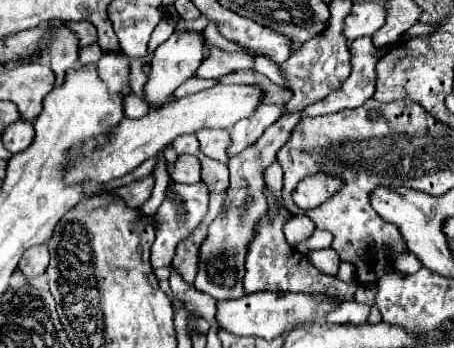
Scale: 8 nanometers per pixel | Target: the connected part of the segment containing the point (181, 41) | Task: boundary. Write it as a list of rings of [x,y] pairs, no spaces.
[[[185,29],[183,31],[175,31],[165,43],[161,43],[155,49],[155,55],[153,55],[153,61],[151,61],[151,75],[149,75],[147,85],[145,85],[147,103],[149,105],[163,105],[167,95],[171,95],[183,81],[193,77],[197,67],[203,61],[203,49],[205,49],[203,33],[185,31]]]

